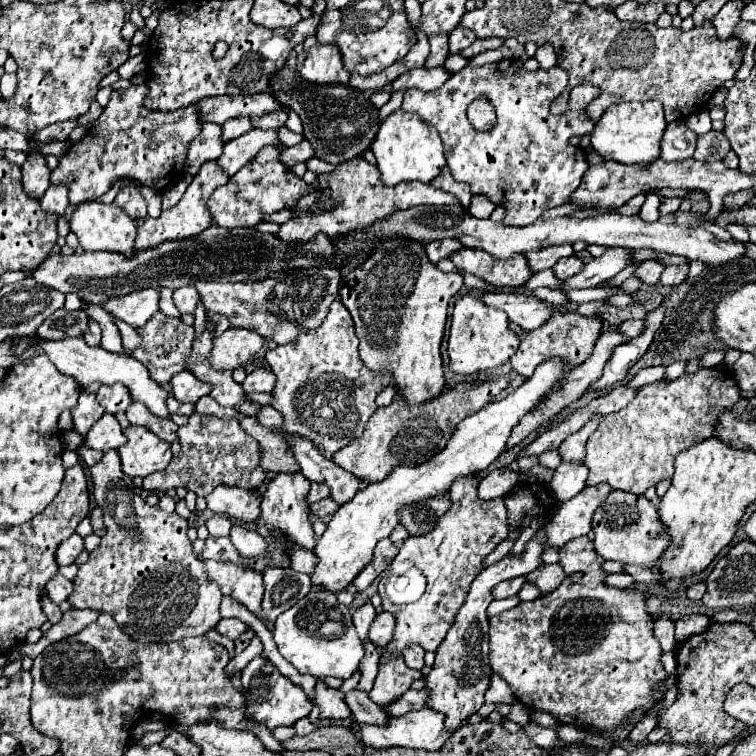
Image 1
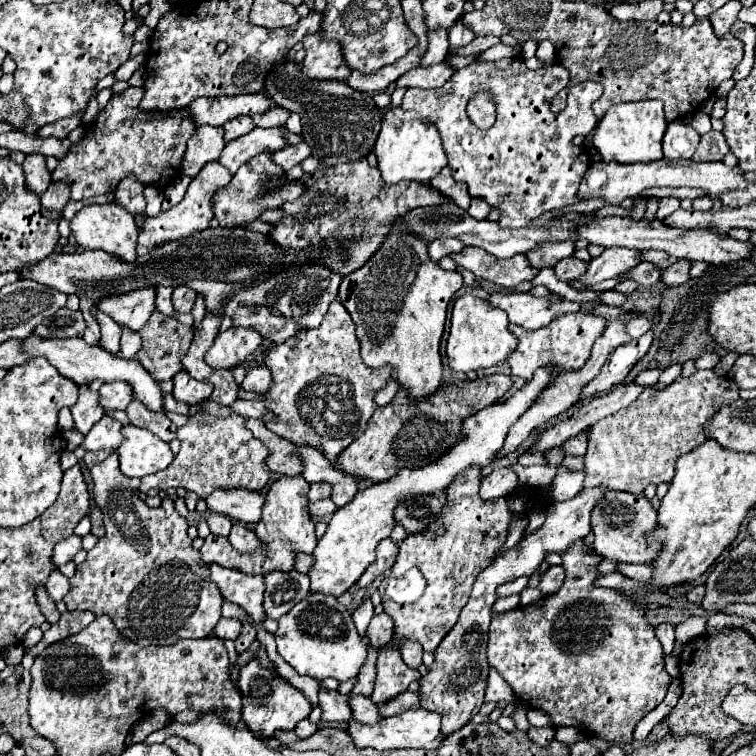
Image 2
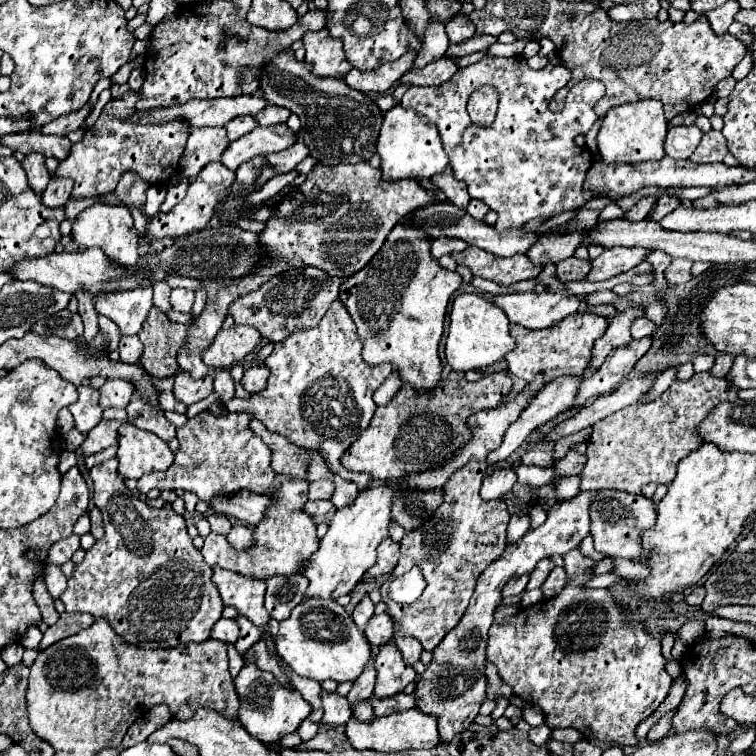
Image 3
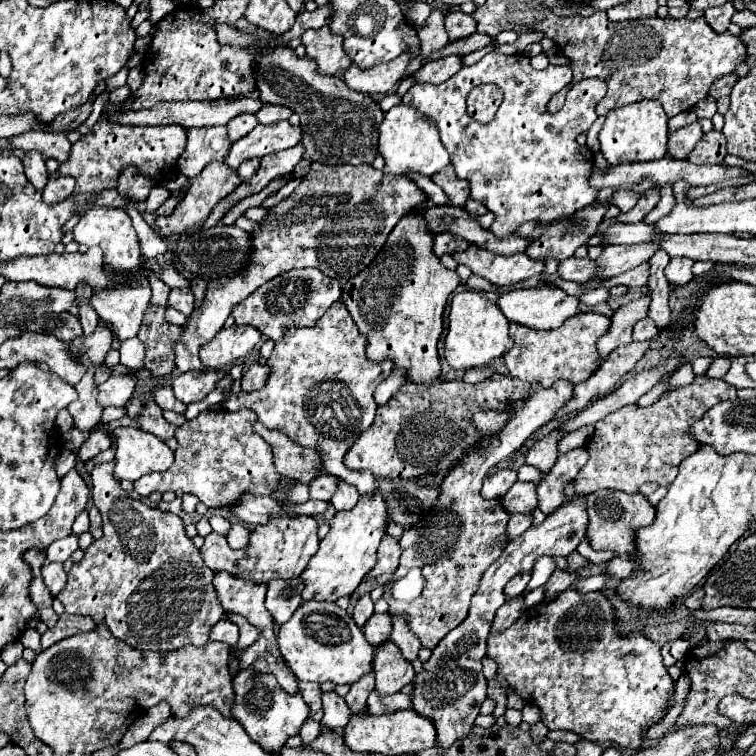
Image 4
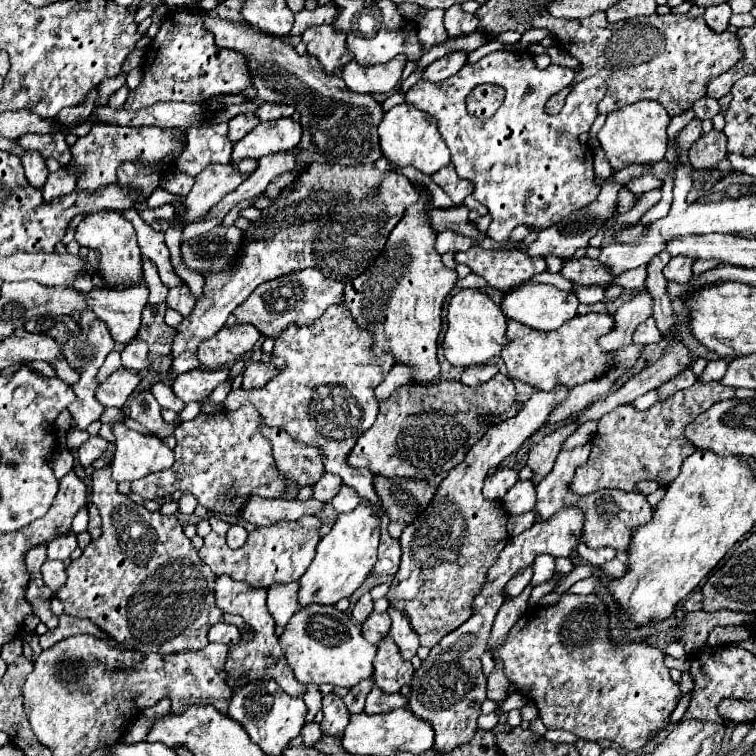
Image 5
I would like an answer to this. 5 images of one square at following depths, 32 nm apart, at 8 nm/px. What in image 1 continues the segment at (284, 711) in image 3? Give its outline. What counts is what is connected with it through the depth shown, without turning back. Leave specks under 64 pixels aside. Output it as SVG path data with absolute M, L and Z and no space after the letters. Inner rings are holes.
M254 658L242 672L240 682L244 688L244 700L246 700L246 720L264 724L268 730L274 730L276 726L292 726L300 718L308 716L314 708L312 700L304 694L304 690L296 684L292 684L288 678L284 678L278 668L266 660L266 658Z

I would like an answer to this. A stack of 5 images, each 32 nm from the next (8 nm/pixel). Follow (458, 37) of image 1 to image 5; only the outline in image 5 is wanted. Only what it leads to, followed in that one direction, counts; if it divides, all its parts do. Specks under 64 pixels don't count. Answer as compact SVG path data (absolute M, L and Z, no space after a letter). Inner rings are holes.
M454 4L446 10L444 14L444 26L448 36L462 36L462 34L470 34L478 30L480 20L476 20L476 14L468 14L462 10L460 4Z

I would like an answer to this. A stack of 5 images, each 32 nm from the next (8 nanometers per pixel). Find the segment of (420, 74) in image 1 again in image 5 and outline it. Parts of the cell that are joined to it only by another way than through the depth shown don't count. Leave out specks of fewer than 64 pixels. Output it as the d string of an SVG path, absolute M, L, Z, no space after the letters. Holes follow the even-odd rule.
M452 52L452 54L446 54L444 58L432 62L426 70L424 70L424 76L426 80L432 80L432 82L440 82L440 80L446 80L450 78L452 74L456 74L464 64L468 62L468 52Z

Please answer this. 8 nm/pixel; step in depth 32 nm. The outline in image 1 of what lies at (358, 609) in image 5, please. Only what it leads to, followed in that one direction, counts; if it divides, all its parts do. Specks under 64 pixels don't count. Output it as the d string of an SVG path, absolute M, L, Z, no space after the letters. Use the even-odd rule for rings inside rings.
M366 602L364 606L360 606L360 608L354 612L354 626L356 626L358 636L360 636L362 640L368 636L368 628L370 628L374 616L376 616L376 610L374 610L374 606L372 606L370 602Z

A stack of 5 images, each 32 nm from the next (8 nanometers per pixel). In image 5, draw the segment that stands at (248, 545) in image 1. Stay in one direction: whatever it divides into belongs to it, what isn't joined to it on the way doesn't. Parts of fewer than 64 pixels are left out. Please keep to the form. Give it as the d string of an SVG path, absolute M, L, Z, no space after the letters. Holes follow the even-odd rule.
M232 524L230 530L226 532L226 544L230 548L240 548L246 542L246 538L248 538L248 532L242 524Z

